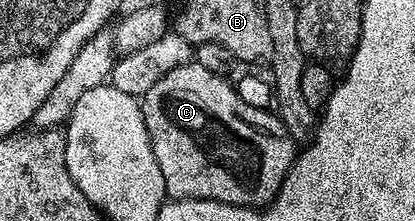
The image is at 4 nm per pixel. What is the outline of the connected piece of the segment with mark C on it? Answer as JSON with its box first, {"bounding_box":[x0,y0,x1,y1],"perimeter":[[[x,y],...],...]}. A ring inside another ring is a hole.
{"bounding_box":[140,62,297,204],"perimeter":[[[195,62],[176,67],[169,71],[147,90],[145,96],[140,97],[141,113],[143,122],[147,126],[147,134],[151,142],[151,150],[155,154],[155,162],[159,162],[159,170],[163,174],[163,186],[166,197],[175,200],[211,200],[215,204],[238,204],[244,198],[241,188],[237,182],[233,182],[223,170],[215,166],[201,166],[201,148],[197,142],[203,136],[213,136],[215,134],[225,134],[229,136],[229,128],[235,130],[243,138],[251,138],[257,142],[257,146],[264,152],[265,166],[261,178],[261,196],[276,197],[276,191],[285,180],[290,166],[296,159],[297,144],[286,127],[283,126],[280,117],[270,109],[250,106],[239,98],[233,86],[224,76],[212,74],[209,70],[199,66]]]}

